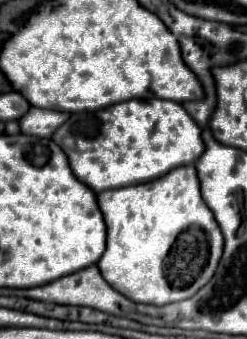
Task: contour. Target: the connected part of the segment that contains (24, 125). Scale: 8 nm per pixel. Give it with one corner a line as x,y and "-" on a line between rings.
31,108
19,122
21,130
31,136
39,138
51,138
53,132
69,118
67,112
55,112
55,110
43,110
43,108

